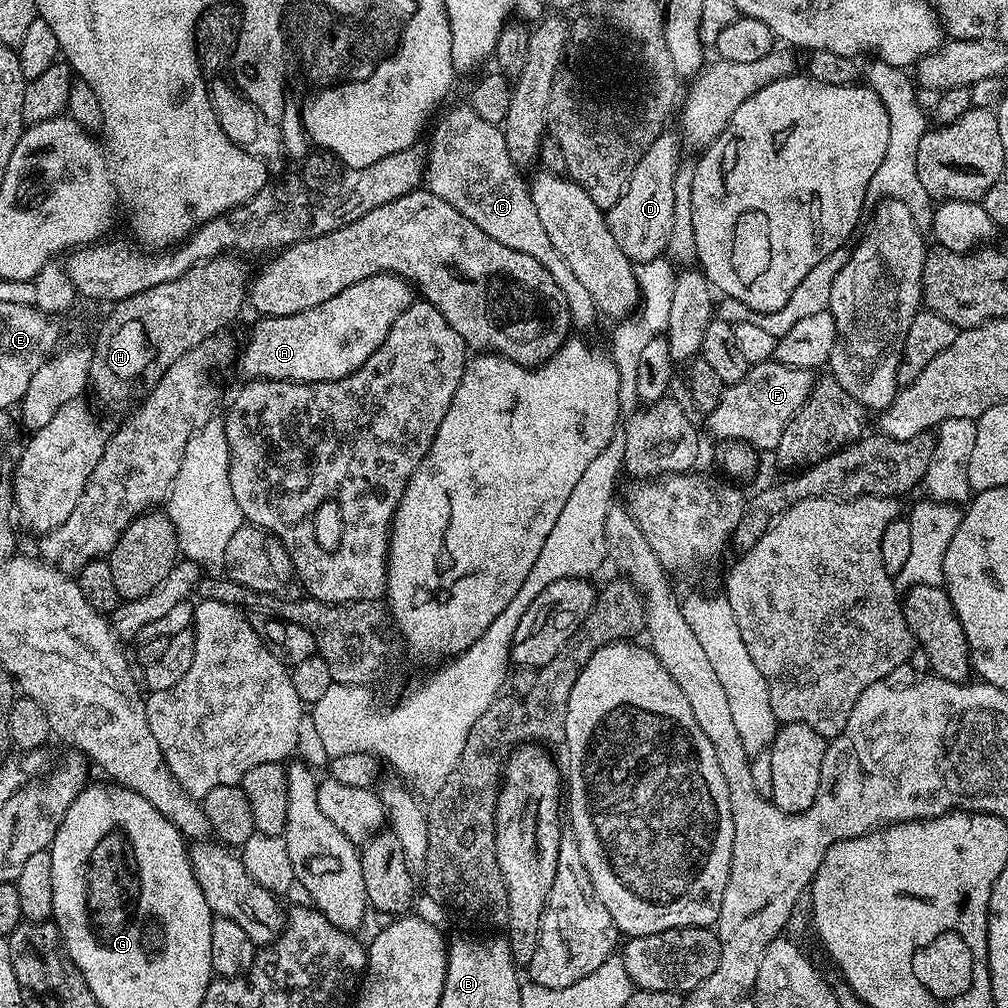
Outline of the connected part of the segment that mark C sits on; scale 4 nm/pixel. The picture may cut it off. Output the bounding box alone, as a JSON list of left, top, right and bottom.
[426,104,570,284]

